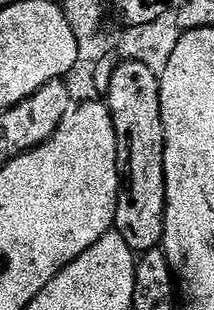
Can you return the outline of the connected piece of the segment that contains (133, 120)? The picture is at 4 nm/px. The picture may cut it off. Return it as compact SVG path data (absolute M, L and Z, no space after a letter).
M121 59L112 69L106 89L106 103L116 131L116 161L120 171L120 197L116 203L115 231L126 238L137 254L161 247L164 239L164 211L166 210L166 174L164 173L164 127L160 105L160 77L140 61Z

